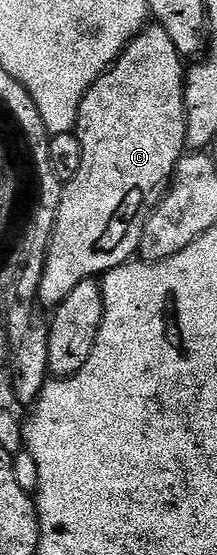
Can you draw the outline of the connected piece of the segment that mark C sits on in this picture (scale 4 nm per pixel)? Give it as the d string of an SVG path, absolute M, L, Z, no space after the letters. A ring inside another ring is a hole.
M151 22L128 42L127 49L97 78L97 82L91 84L81 102L73 129L81 142L81 170L77 170L73 179L66 181L59 198L45 274L41 274L39 304L42 307L48 310L58 308L77 282L102 277L128 263L138 253L148 217L148 213L143 212L143 203L154 188L162 189L168 183L187 148L184 79L184 57L180 56L177 46L173 46L169 34L165 34L159 24Z

